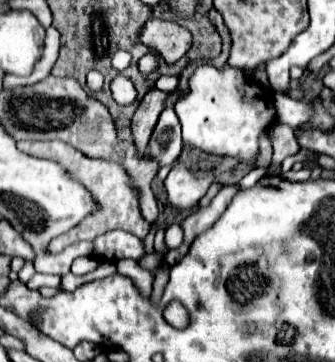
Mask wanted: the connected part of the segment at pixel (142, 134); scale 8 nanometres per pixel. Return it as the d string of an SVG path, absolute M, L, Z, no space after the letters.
M149 90L139 102L139 108L135 110L135 116L131 120L131 140L137 146L137 154L147 154L149 136L157 124L159 114L167 106L167 98L169 94L161 90Z

